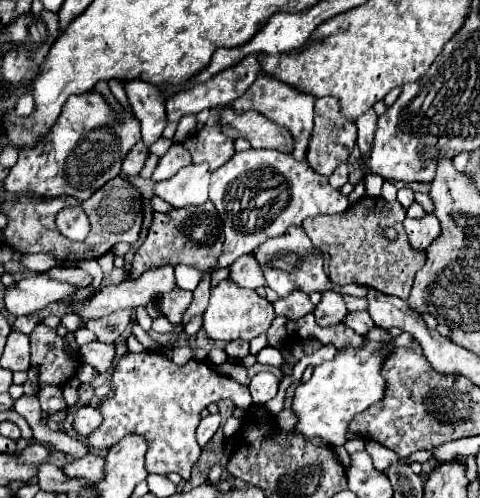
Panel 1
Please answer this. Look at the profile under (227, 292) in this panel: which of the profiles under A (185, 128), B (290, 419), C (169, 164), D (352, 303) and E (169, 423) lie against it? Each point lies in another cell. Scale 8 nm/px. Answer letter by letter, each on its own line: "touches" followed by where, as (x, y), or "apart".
A: apart
B: apart
C: apart
D: apart
E: apart

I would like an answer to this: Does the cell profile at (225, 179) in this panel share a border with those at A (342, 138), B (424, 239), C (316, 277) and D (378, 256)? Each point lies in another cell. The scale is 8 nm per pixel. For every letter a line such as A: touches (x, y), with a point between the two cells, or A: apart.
A: touches (314, 169)
B: apart
C: touches (275, 237)
D: touches (324, 214)

